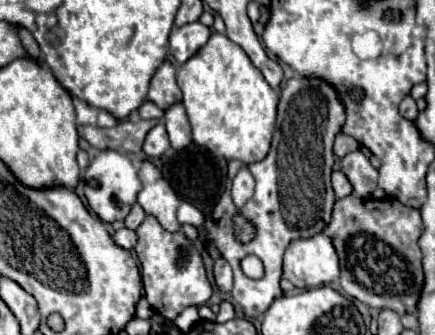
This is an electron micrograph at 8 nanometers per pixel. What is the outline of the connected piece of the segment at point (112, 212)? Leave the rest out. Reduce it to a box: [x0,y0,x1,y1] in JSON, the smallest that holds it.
[85,151,141,223]

